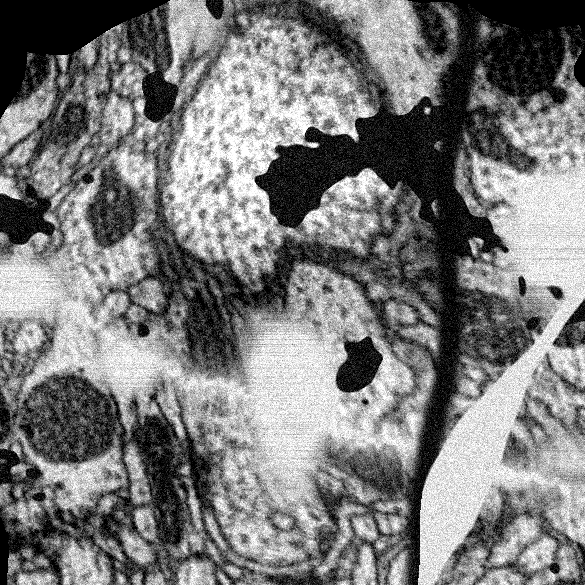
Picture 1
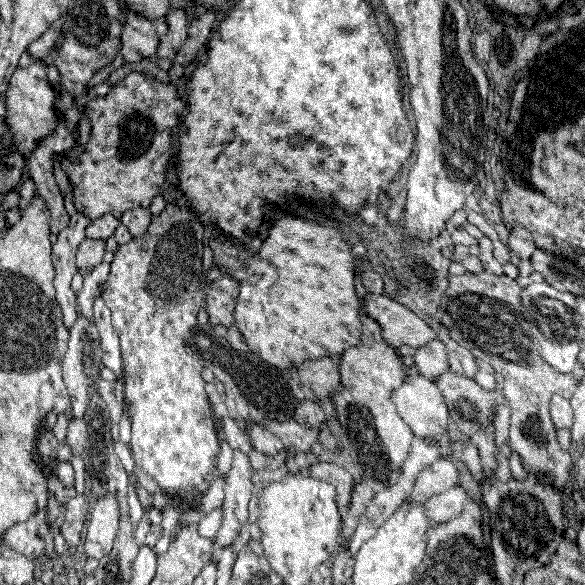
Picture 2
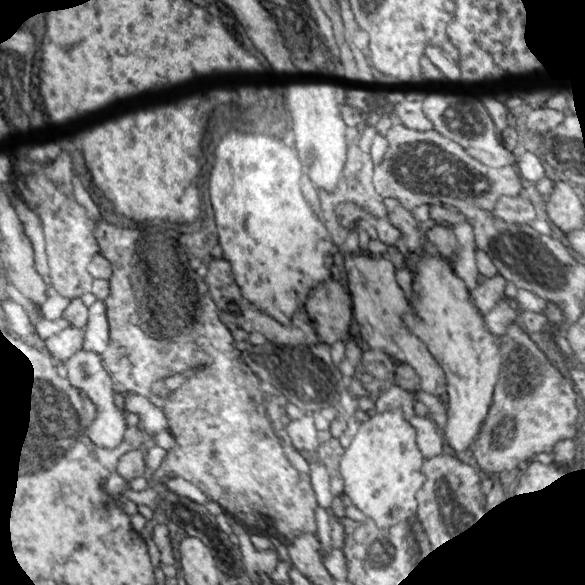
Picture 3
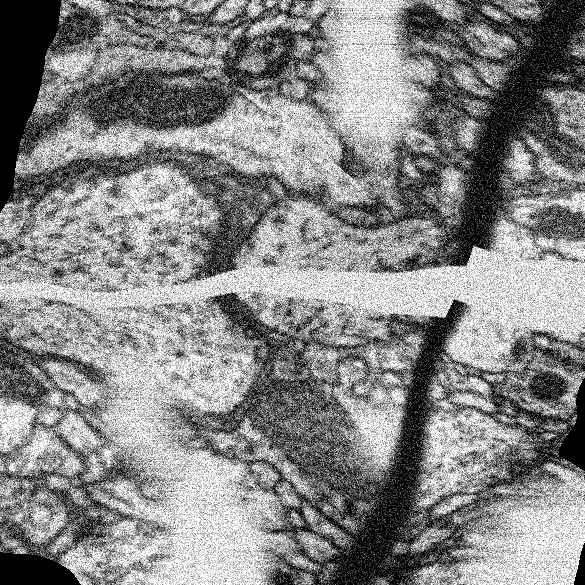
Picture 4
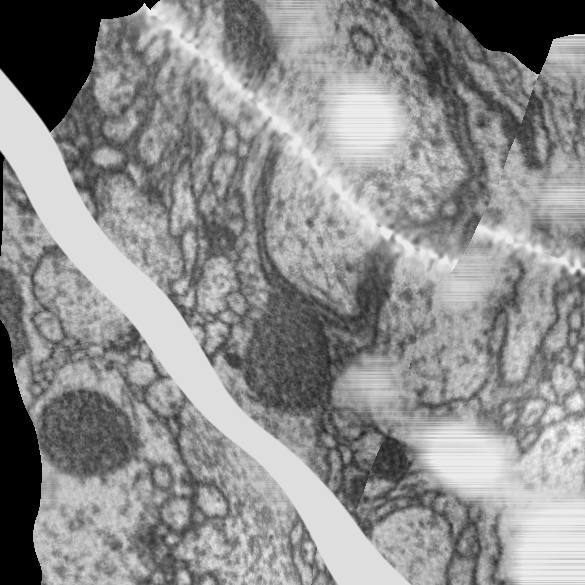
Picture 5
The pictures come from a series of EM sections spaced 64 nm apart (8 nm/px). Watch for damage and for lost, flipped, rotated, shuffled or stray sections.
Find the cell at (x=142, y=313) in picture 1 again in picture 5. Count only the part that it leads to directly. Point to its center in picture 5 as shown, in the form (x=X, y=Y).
(x=230, y=318)

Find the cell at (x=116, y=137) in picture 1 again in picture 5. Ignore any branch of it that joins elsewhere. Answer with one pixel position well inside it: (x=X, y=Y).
(x=224, y=170)

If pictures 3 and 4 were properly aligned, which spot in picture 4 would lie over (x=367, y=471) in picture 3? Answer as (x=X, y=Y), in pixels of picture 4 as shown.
(x=465, y=339)

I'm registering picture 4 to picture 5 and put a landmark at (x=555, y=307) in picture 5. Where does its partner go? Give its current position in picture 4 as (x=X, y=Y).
(x=309, y=99)

